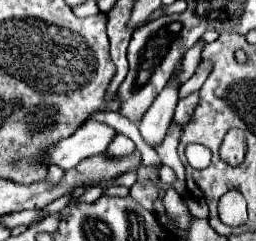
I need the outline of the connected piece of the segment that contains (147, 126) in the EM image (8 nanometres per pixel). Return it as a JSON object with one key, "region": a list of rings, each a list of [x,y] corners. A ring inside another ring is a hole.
{"region":[[[177,64],[171,80],[159,92],[159,96],[155,98],[155,102],[151,104],[151,108],[145,112],[143,120],[139,122],[141,136],[145,138],[145,142],[149,146],[155,146],[155,144],[163,142],[163,136],[165,136],[165,132],[167,132],[171,120],[173,120],[175,106],[177,106],[177,100],[179,100],[179,84],[175,84],[173,78],[179,70],[181,70],[181,64]]]}

